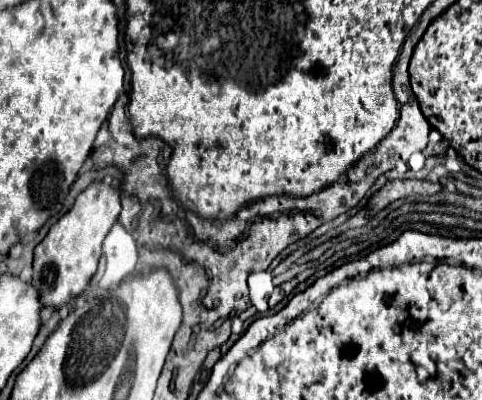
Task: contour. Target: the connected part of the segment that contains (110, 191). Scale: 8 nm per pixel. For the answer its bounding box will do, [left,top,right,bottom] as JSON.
[32,180,120,308]

